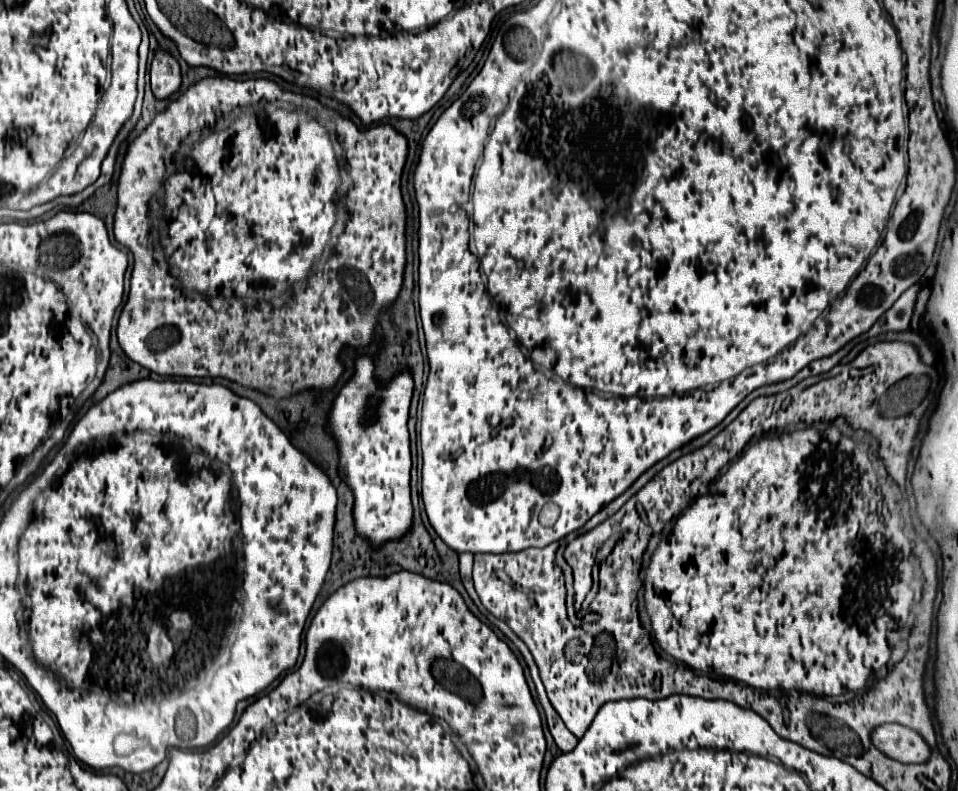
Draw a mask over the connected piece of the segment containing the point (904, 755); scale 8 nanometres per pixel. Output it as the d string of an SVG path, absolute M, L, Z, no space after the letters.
M881 724L873 730L873 746L901 764L929 760L929 746L911 728L901 724Z

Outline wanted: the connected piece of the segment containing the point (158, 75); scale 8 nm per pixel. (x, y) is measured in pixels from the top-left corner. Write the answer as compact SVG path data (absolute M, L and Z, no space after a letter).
M163 50L155 54L149 68L149 76L151 76L151 90L157 100L167 100L181 88L179 64L171 54Z

